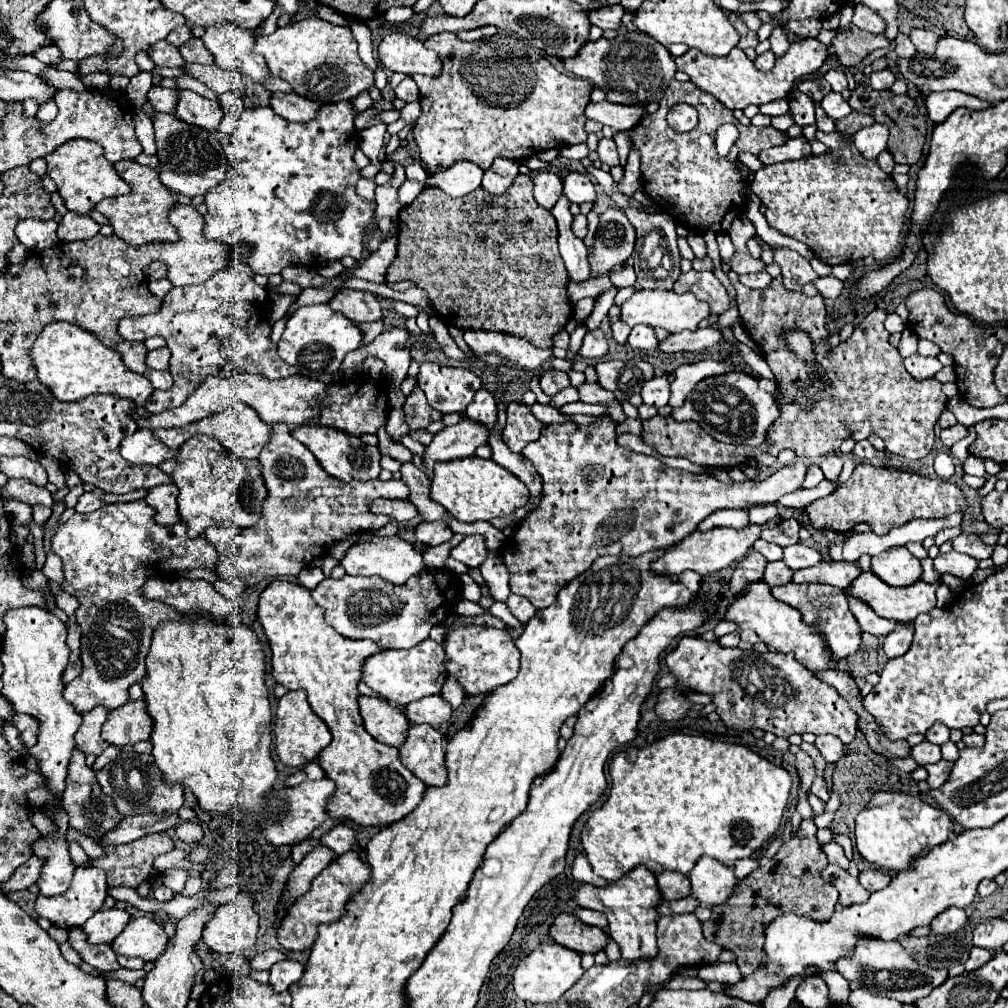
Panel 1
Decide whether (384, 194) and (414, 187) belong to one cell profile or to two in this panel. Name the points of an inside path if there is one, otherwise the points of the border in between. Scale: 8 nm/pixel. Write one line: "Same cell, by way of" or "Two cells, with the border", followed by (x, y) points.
Two cells, with the border (402, 208), (398, 200), (398, 192), (401, 188), (401, 185), (403, 185), (403, 183), (405, 183), (406, 180)

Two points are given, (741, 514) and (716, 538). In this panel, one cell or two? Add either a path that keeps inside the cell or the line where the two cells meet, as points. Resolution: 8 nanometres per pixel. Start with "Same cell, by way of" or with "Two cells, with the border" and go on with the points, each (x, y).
Two cells, with the border (697, 530), (700, 532), (707, 532), (711, 529), (714, 529), (715, 527), (730, 527), (735, 529), (742, 529), (742, 526), (749, 524)

